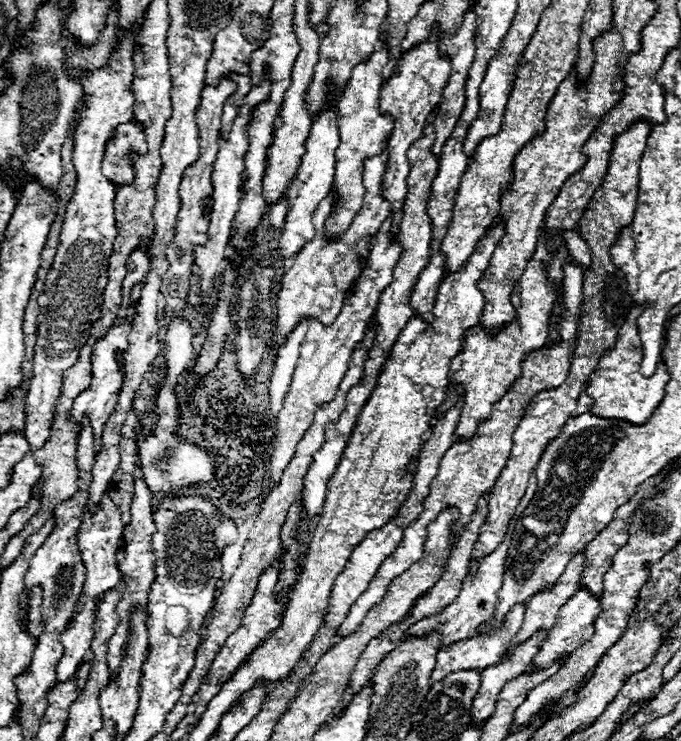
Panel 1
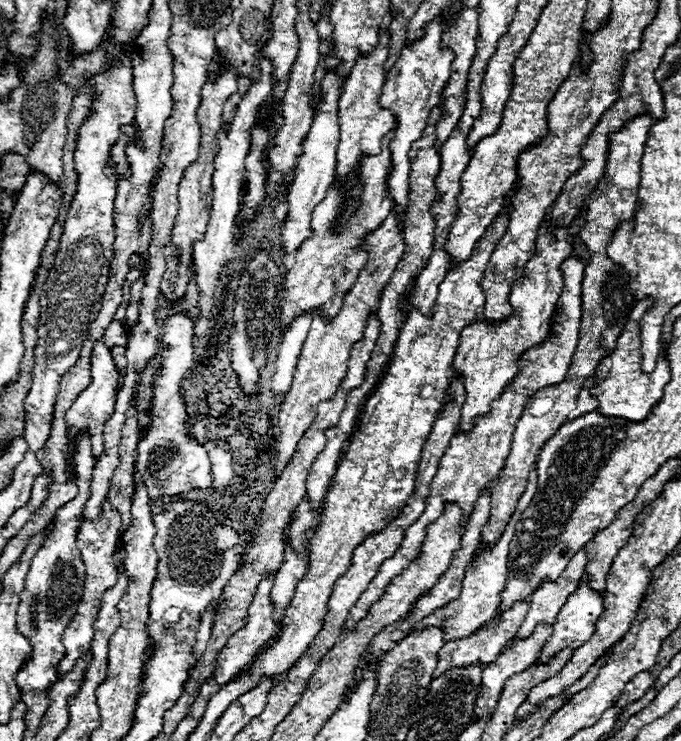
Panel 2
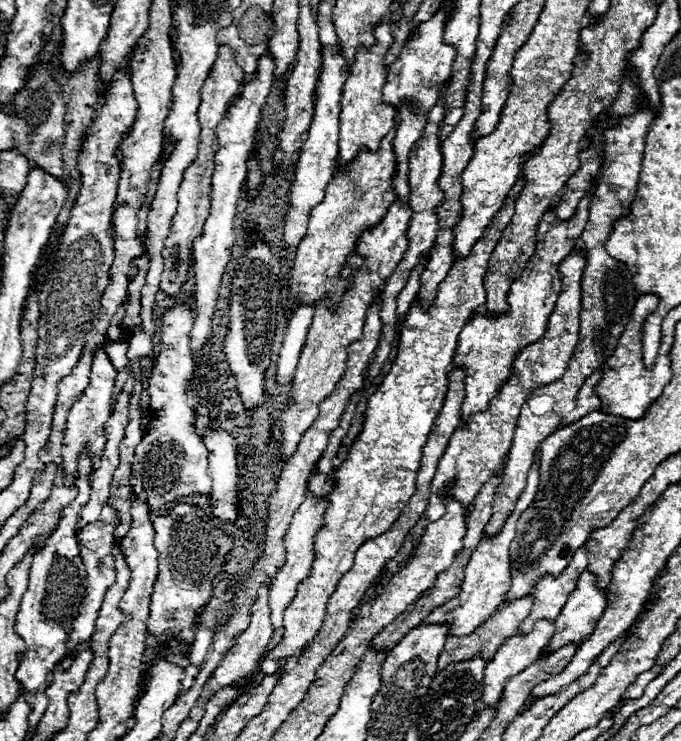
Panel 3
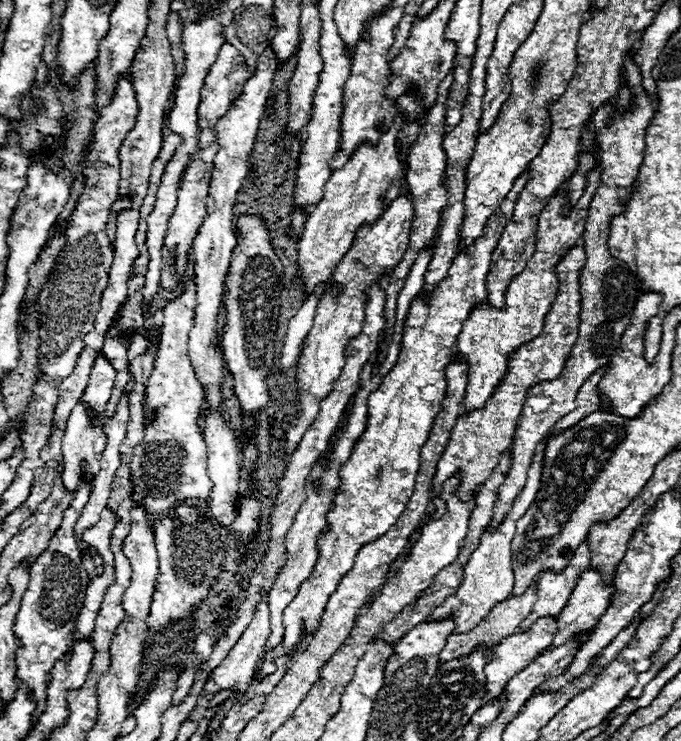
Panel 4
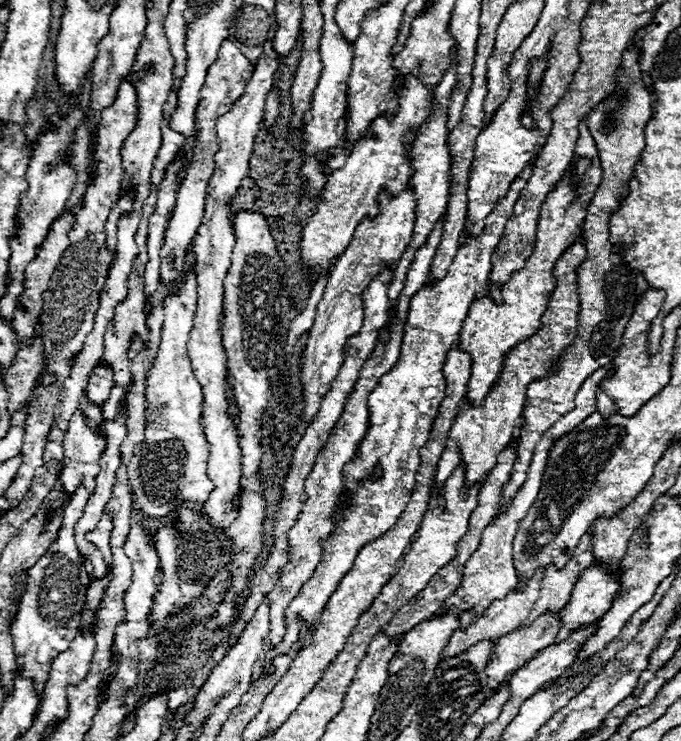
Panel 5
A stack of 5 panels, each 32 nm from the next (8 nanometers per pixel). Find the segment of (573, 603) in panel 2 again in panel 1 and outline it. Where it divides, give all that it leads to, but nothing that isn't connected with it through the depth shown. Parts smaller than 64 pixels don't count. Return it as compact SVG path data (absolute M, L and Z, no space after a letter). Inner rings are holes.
M580 588L558 612L548 640L540 646L532 668L548 668L564 652L574 652L594 634L594 620L600 614L600 598Z

